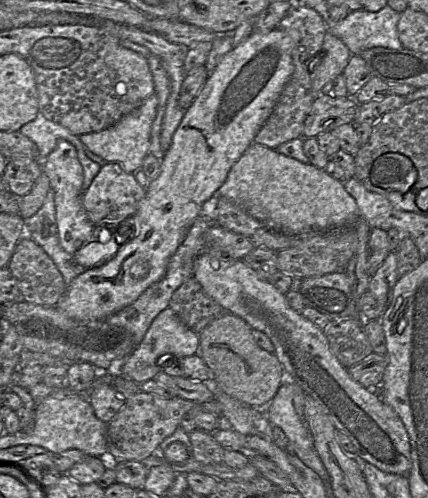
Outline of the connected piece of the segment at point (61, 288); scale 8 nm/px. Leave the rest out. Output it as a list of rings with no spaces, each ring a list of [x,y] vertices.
[[[22,237],[7,265],[20,288],[21,298],[35,305],[56,306],[66,291],[63,276],[35,242]]]

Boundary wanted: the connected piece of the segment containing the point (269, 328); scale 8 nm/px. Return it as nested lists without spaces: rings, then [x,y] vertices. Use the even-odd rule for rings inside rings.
[[[203,253],[193,264],[192,276],[200,283],[204,292],[216,301],[226,313],[245,320],[252,329],[264,332],[274,345],[274,354],[283,366],[285,377],[298,384],[305,394],[316,400],[337,430],[344,432],[357,448],[362,458],[380,470],[399,475],[408,475],[411,469],[411,445],[407,430],[395,410],[386,404],[374,388],[365,388],[355,381],[329,347],[325,333],[301,313],[292,309],[285,294],[269,280],[260,277],[242,259],[222,254]]]

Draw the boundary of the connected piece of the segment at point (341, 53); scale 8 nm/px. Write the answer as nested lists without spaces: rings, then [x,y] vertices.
[[[328,28],[321,54],[312,58],[316,60],[320,57],[319,63],[310,72],[312,90],[317,97],[322,94],[321,91],[328,82],[343,73],[351,56],[348,47]]]

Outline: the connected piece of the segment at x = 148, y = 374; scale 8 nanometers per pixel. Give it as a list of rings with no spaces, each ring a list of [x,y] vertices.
[[[170,308],[163,310],[152,322],[144,338],[138,346],[126,357],[122,367],[122,376],[138,383],[154,379],[156,375],[163,372],[162,365],[173,364],[178,360],[199,354],[199,334],[188,328]]]

